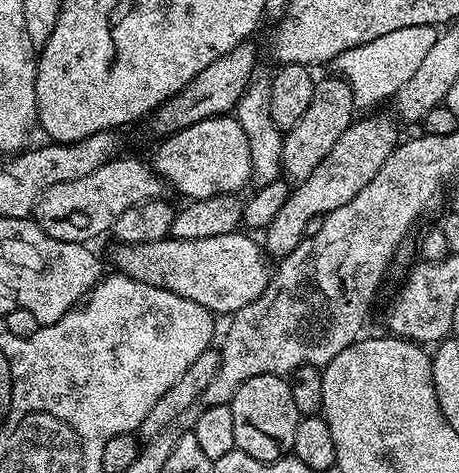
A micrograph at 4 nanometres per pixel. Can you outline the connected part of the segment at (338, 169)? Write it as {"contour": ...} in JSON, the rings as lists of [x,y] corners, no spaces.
{"contour":[[[394,116],[361,117],[352,120],[345,135],[341,135],[341,139],[333,143],[329,155],[325,155],[325,159],[321,159],[317,167],[313,167],[313,175],[292,188],[291,194],[285,199],[285,207],[281,207],[281,211],[277,211],[273,218],[273,223],[262,230],[261,244],[268,258],[282,259],[298,247],[305,237],[305,223],[313,215],[326,217],[328,213],[337,211],[337,207],[345,207],[345,203],[349,203],[349,199],[353,199],[353,195],[362,191],[369,184],[369,179],[373,179],[377,171],[381,171],[381,163],[385,163],[395,146],[400,144],[400,126]]]}

